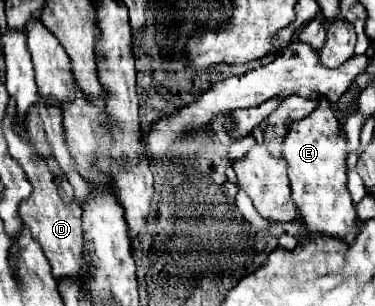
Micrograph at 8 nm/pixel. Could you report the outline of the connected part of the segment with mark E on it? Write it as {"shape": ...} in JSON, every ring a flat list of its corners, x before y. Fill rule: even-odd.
{"shape":[[320,99,318,109,310,117,290,125,282,143,282,157,288,161,292,199,306,229,312,235,326,235,352,243,358,235,358,219,346,189,346,133,328,101]]}

